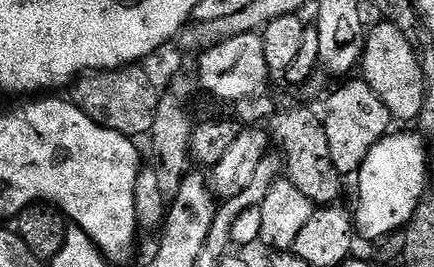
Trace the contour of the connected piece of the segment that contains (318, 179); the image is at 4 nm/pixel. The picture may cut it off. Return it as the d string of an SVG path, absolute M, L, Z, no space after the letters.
M286 110L283 114L275 116L272 138L273 141L275 138L276 141L282 142L280 153L284 159L284 174L288 181L296 184L296 188L300 188L300 192L304 192L304 196L308 196L308 200L314 203L315 207L325 208L335 205L342 194L344 178L332 164L332 155L328 152L328 135L324 132L322 118L310 110Z

